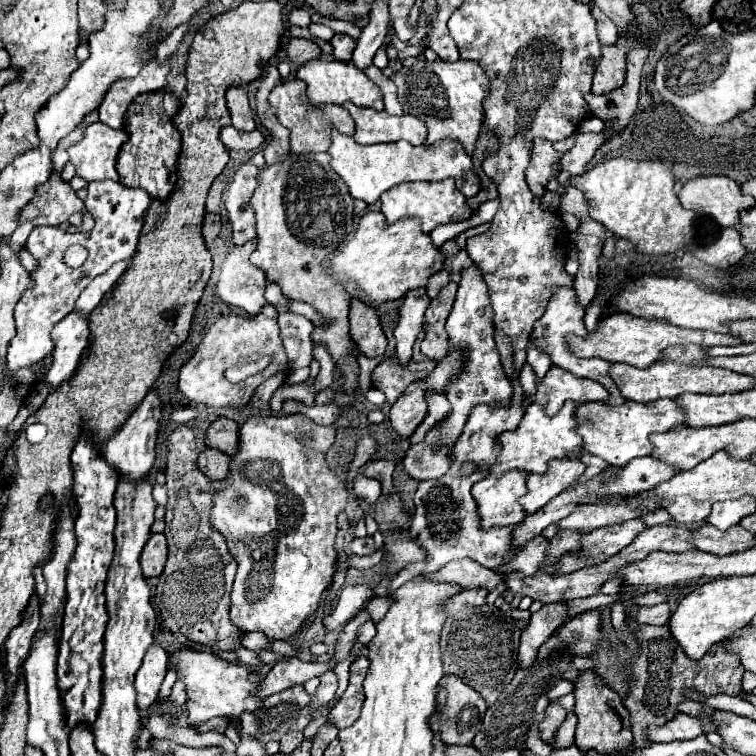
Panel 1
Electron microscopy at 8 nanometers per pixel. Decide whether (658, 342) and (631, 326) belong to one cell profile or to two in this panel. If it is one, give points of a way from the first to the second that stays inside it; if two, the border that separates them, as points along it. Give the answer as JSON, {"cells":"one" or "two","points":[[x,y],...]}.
{"cells":"one","points":[[644,334]]}

